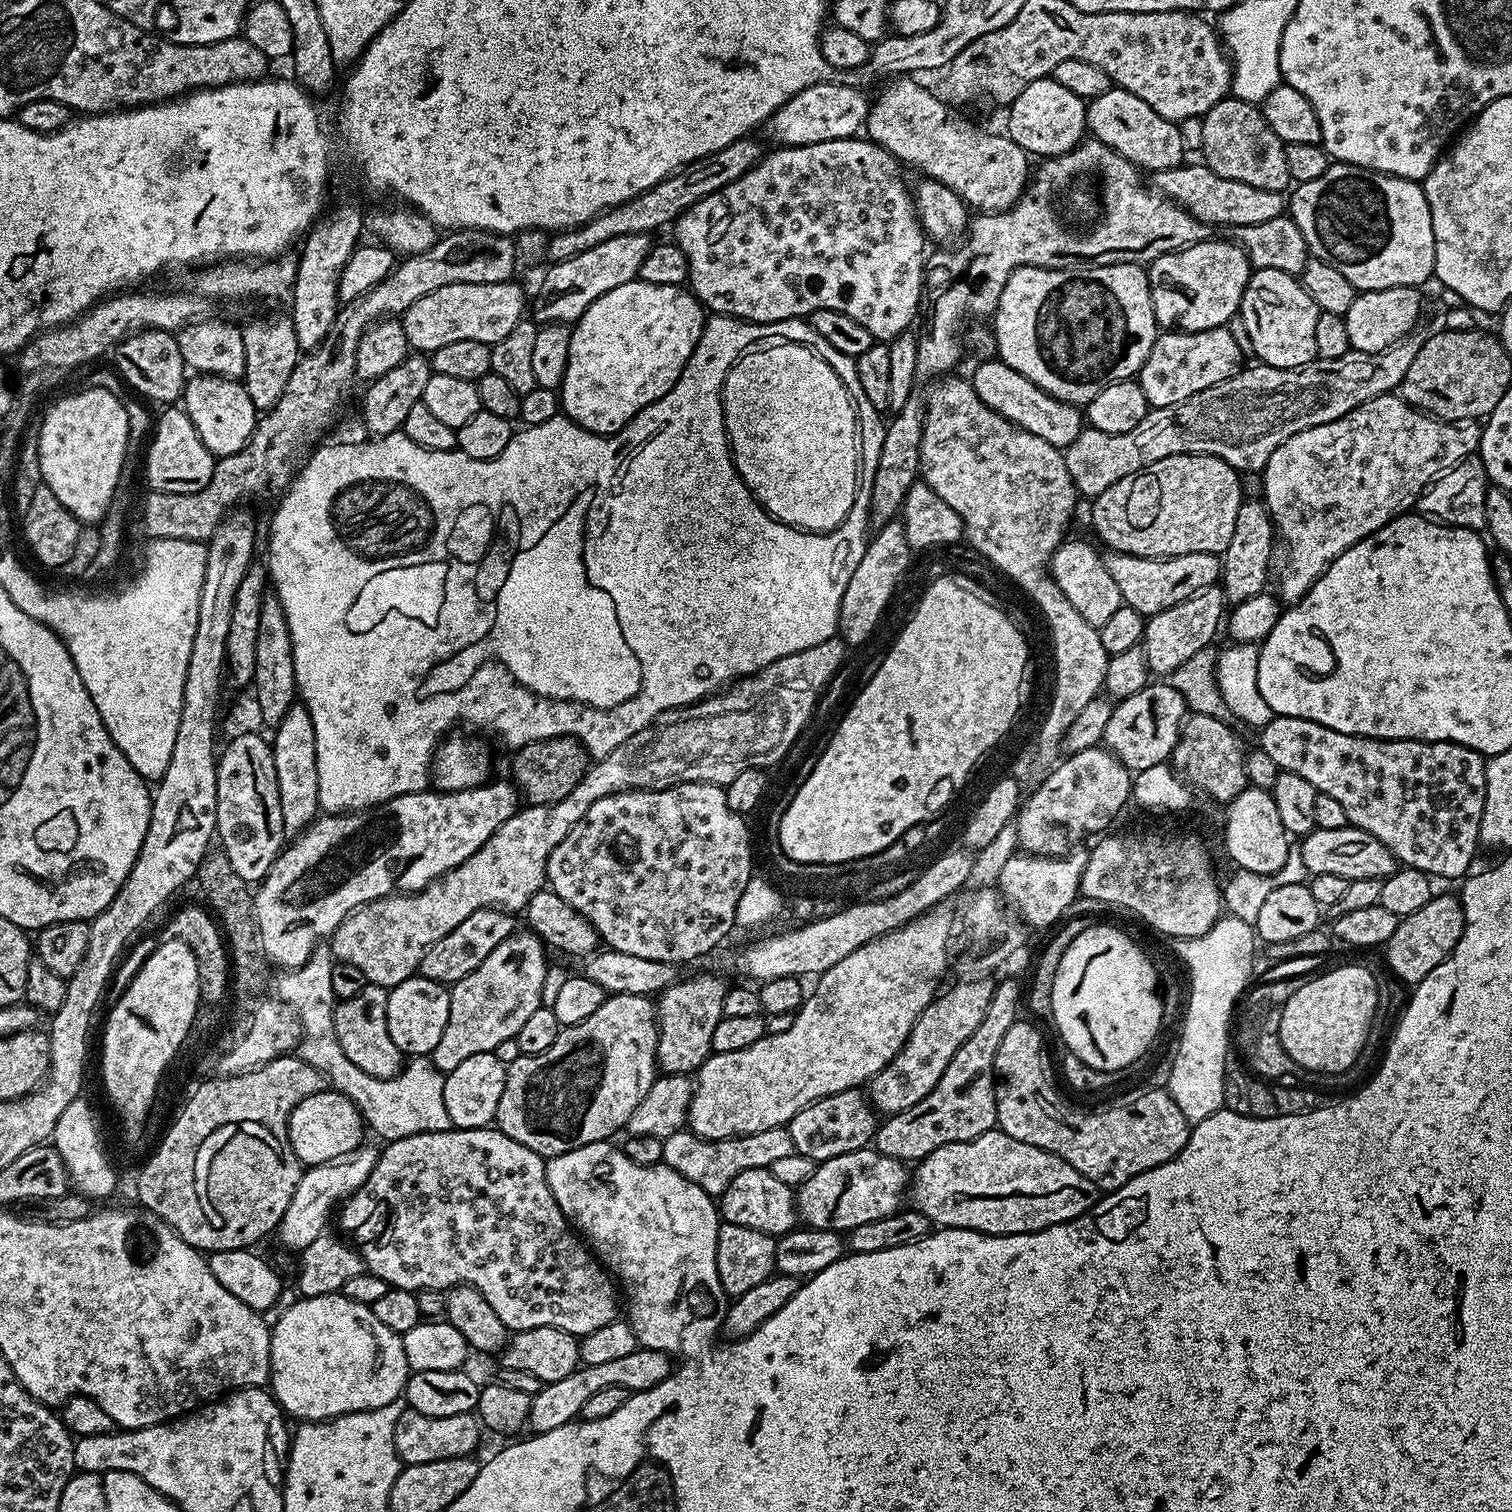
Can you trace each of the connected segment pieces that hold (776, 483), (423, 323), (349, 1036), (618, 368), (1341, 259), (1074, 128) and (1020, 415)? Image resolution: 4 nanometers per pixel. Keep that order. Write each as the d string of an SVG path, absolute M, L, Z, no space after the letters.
M803 343L772 344L769 348L757 347L745 351L736 365L728 371L724 379L724 430L728 434L728 446L732 453L732 463L736 465L736 473L744 479L752 495L756 497L764 509L782 523L806 532L832 532L850 514L850 506L854 506L856 493L856 477L858 475L858 425L856 423L856 406L848 396L846 386L838 378L828 363L817 352L812 352Z
M516 282L506 284L455 284L442 286L442 290L434 290L434 294L426 294L426 298L418 298L414 306L410 306L402 313L402 323L406 330L409 349L420 354L437 352L442 346L450 342L462 342L470 338L474 342L483 344L497 344L518 326L520 320L525 319L526 304L524 308L524 292Z
M365 983L357 996L339 1001L334 1010L334 1034L338 1034L338 1046L342 1046L346 1058L350 1058L358 1070L366 1070L366 1074L383 1080L399 1076L406 1063L404 1053L394 1046L394 1038L390 1038L390 1030L382 1014L388 993L387 988Z
M637 278L602 294L571 325L570 358L558 389L563 415L599 436L621 432L642 409L670 394L702 338L705 323L704 305L684 286L654 286Z
M1332 162L1329 163L1326 174L1321 174L1319 178L1314 178L1314 182L1296 184L1291 189L1290 199L1287 201L1286 208L1292 220L1298 226L1298 230L1302 230L1302 238L1306 238L1309 253L1317 260L1330 262L1330 266L1334 266L1334 270L1338 270L1345 278L1350 278L1352 285L1360 292L1386 290L1394 286L1414 288L1424 286L1428 279L1430 281L1433 279L1436 271L1436 235L1432 225L1430 206L1426 202L1426 194L1417 181L1407 180L1401 176L1388 176L1385 172L1371 172L1368 168L1359 168L1353 164Z
M1051 78L1030 82L1030 86L1018 94L1007 112L1007 136L1033 157L1047 158L1066 154L1081 143L1088 132L1086 101L1074 94L1074 90L1066 90L1066 86Z
M988 358L970 373L970 379L978 398L990 406L1002 418L1022 426L1022 430L1030 430L1038 438L1046 438L1054 447L1061 450L1067 449L1068 445L1078 438L1080 432L1086 427L1085 417L1081 409L1075 404L1067 404L1064 400L1054 398L1049 392L1043 392L1026 374L1018 374L1010 366L1006 366L999 358Z

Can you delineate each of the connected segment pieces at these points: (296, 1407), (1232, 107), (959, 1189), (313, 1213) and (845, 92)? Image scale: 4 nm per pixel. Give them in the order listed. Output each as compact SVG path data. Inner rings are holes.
M343 1294L306 1296L297 1301L270 1328L270 1391L291 1419L293 1416L296 1422L333 1420L401 1399L410 1375L401 1333L382 1326L369 1305L354 1302Z
M1226 98L1215 104L1202 117L1202 162L1218 178L1230 178L1234 182L1246 182L1246 186L1258 186L1258 190L1274 190L1287 193L1293 183L1286 167L1286 145L1270 130L1263 111L1244 100Z
M999 1130L966 1142L942 1146L925 1156L915 1168L910 1176L911 1207L915 1211L926 1214L926 1218L940 1228L969 1228L987 1236L1041 1232L1050 1226L1069 1224L1074 1218L1090 1212L1098 1199L1095 1182L1074 1170L1074 1166L1038 1146L1018 1142L1018 1138L1010 1138Z
M361 1146L350 1154L346 1154L343 1160L332 1160L329 1164L314 1164L305 1167L300 1173L298 1186L294 1186L294 1198L290 1198L290 1206L286 1206L286 1214L282 1214L278 1237L288 1248L293 1248L293 1253L298 1254L314 1238L325 1235L328 1219L333 1219L338 1205L347 1200L366 1182L370 1176L370 1170L374 1170L378 1159L377 1149Z
M821 82L814 86L806 86L806 90L798 90L794 98L790 98L766 122L768 136L780 146L797 144L817 144L831 140L850 140L856 132L865 127L870 107L869 97L859 88L832 85Z

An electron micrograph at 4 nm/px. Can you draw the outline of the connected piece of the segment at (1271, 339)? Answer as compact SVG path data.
M1265 268L1253 271L1242 294L1239 310L1253 342L1255 359L1261 364L1269 364L1275 368L1297 368L1317 359L1314 326L1318 326L1320 313L1314 298L1306 294L1297 277L1282 270Z

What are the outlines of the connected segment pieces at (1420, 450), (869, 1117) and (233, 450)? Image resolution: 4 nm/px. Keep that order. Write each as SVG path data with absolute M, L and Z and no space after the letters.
M1389 394L1375 396L1366 402L1362 402L1362 406L1342 414L1342 418L1334 418L1334 422L1322 422L1322 426L1314 426L1310 430L1302 430L1290 438L1286 438L1286 442L1282 442L1282 446L1278 446L1278 450L1274 450L1274 454L1270 454L1268 465L1262 469L1262 477L1264 476L1262 499L1268 505L1268 512L1272 516L1272 523L1276 526L1278 537L1274 560L1278 565L1278 572L1280 568L1279 599L1288 606L1297 604L1308 593L1310 586L1314 586L1314 582L1318 582L1318 578L1328 569L1330 562L1334 562L1334 558L1338 558L1346 550L1350 550L1350 546L1362 542L1367 536L1374 534L1382 526L1386 526L1395 516L1405 515L1409 510L1415 509L1416 499L1420 497L1424 488L1427 488L1436 477L1443 476L1445 472L1450 471L1454 466L1458 466L1458 462L1467 460L1479 449L1481 431L1482 428L1479 423L1468 422L1463 424L1438 420L1435 416L1420 411L1413 404L1408 404L1399 394Z
M851 1088L798 1110L786 1127L798 1155L819 1162L869 1147L876 1135L878 1113L860 1088Z
M193 375L185 383L182 407L190 422L194 422L194 430L198 430L206 450L210 450L216 458L238 454L238 450L242 450L242 446L246 446L246 442L252 437L258 419L258 410L254 402L250 402L250 394L244 389L243 383L240 380L228 380L224 376Z

